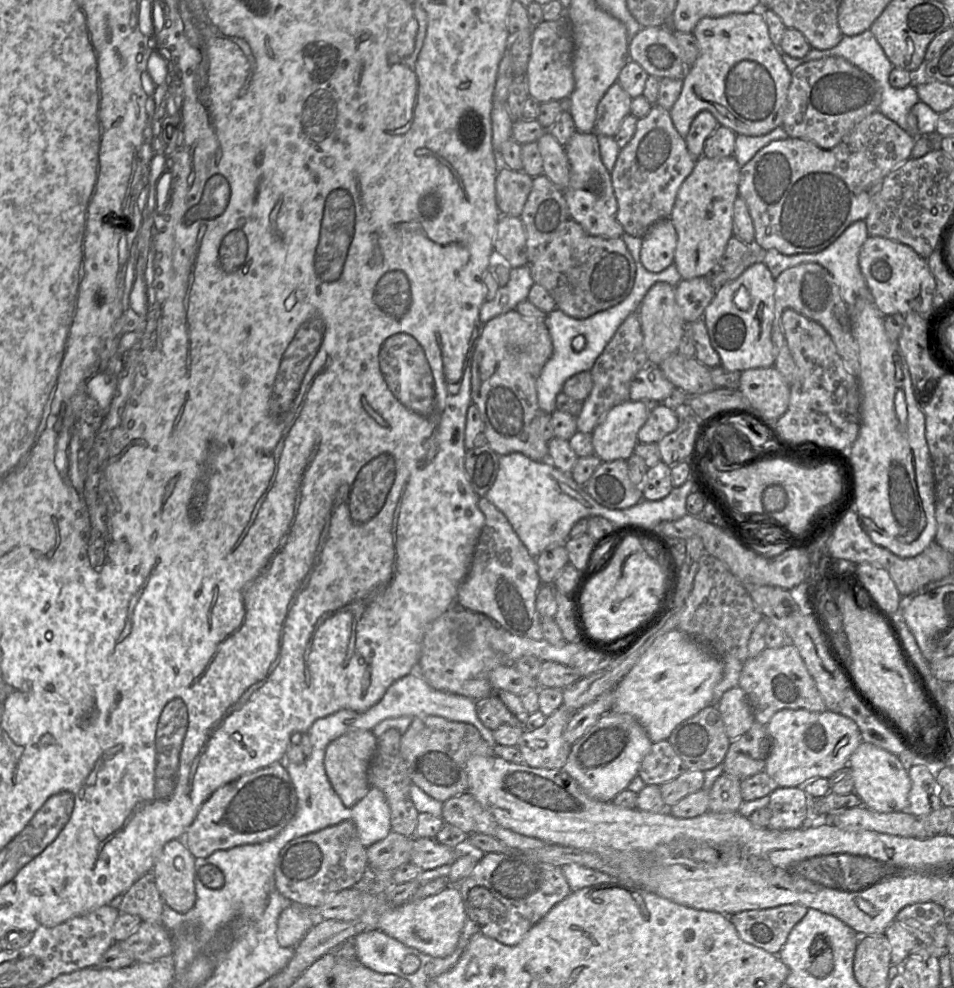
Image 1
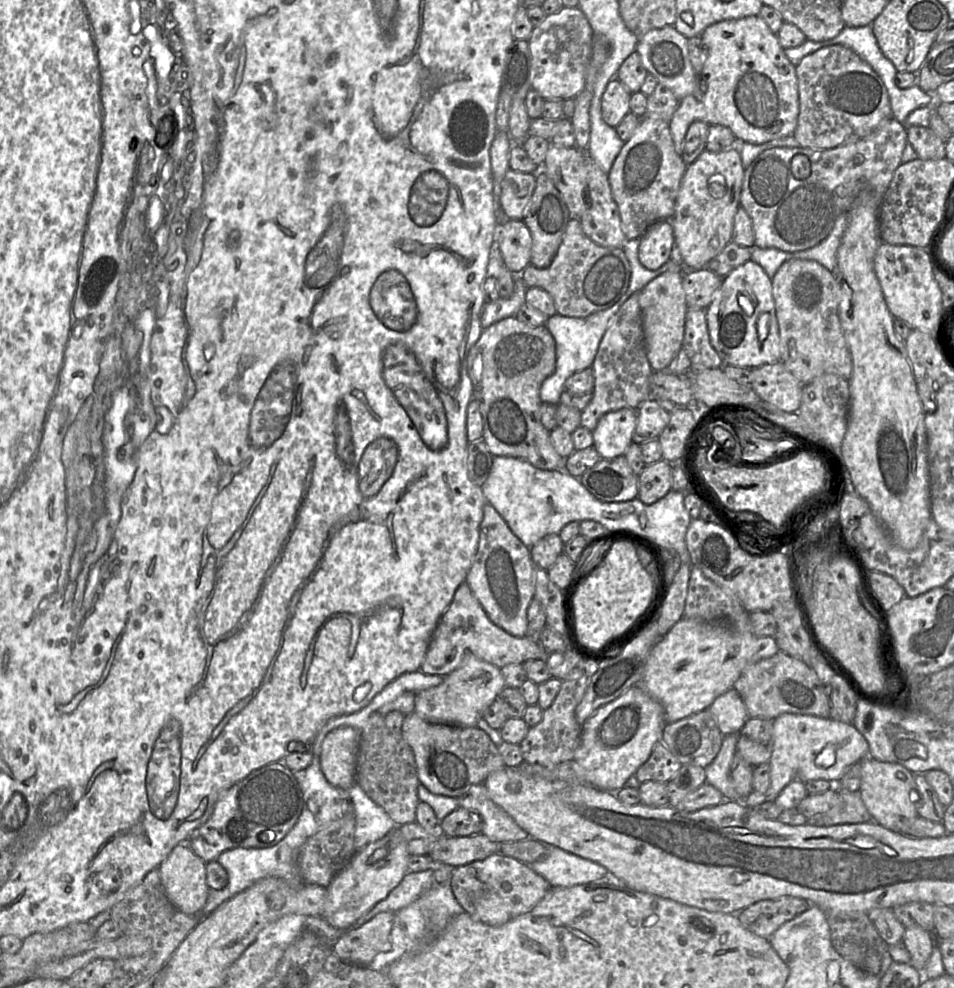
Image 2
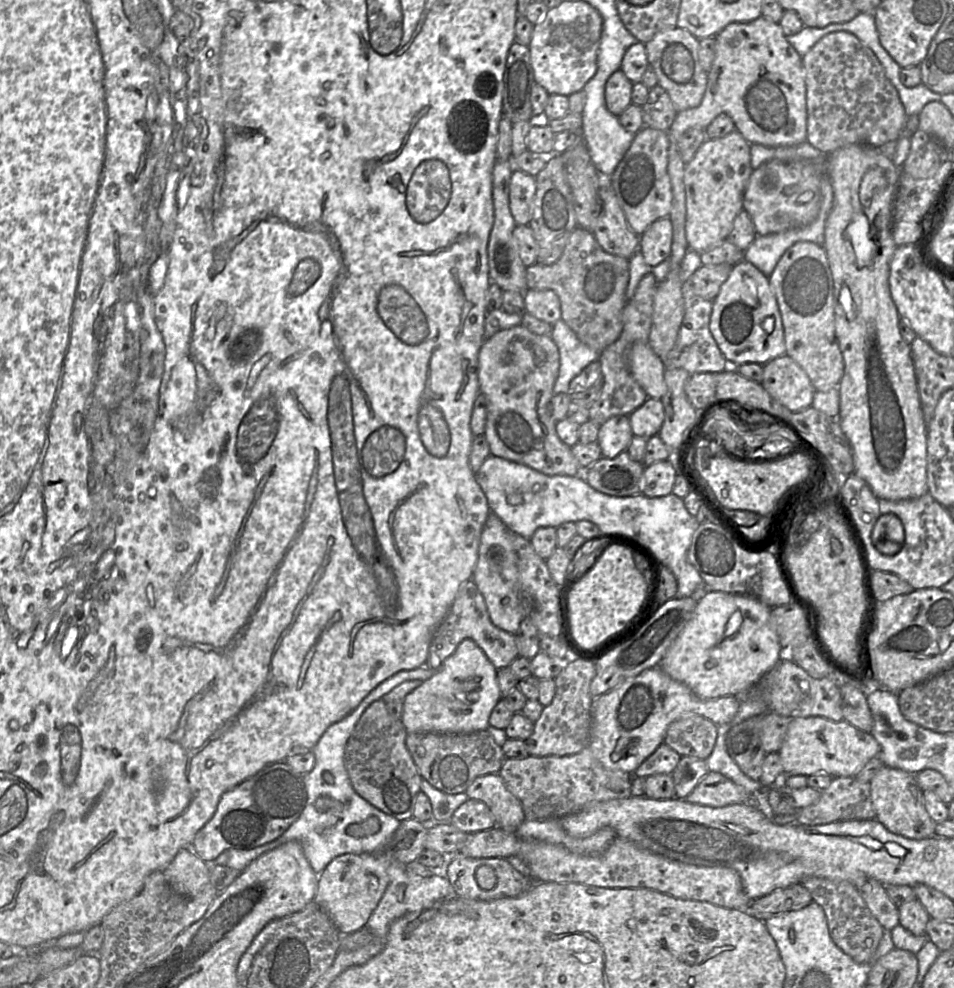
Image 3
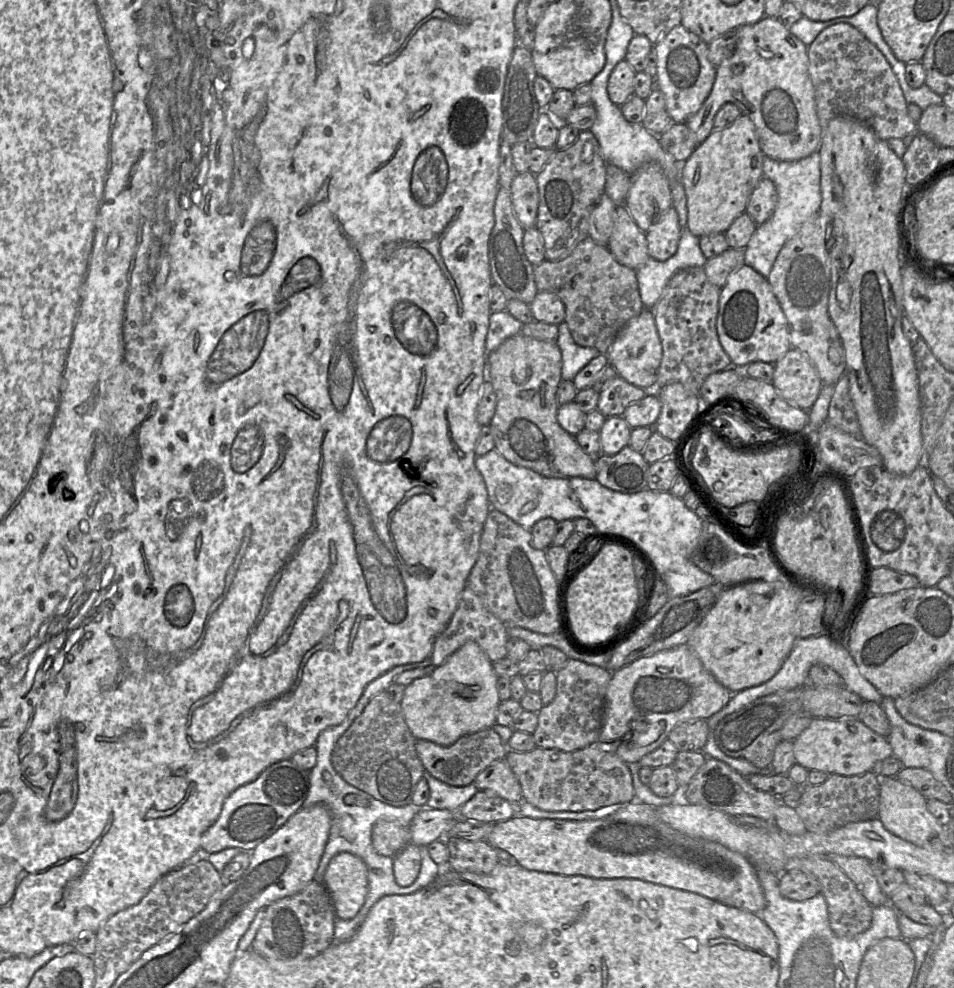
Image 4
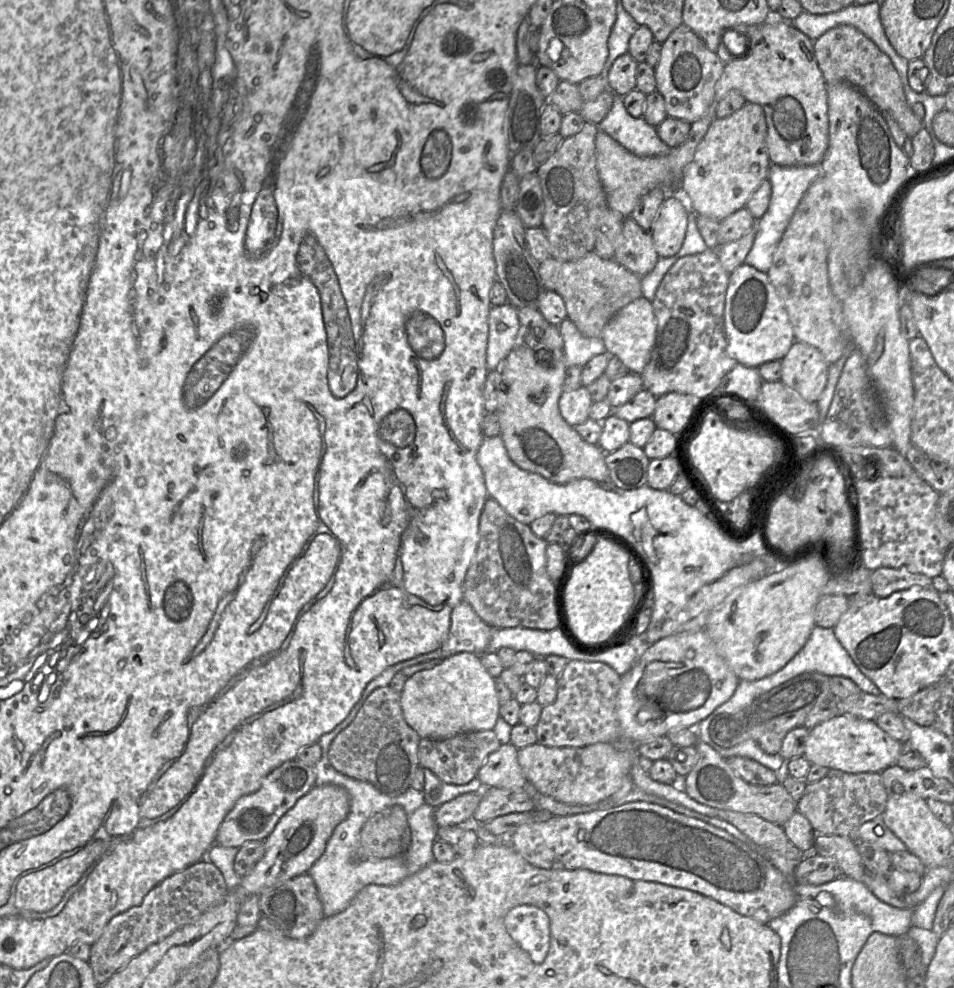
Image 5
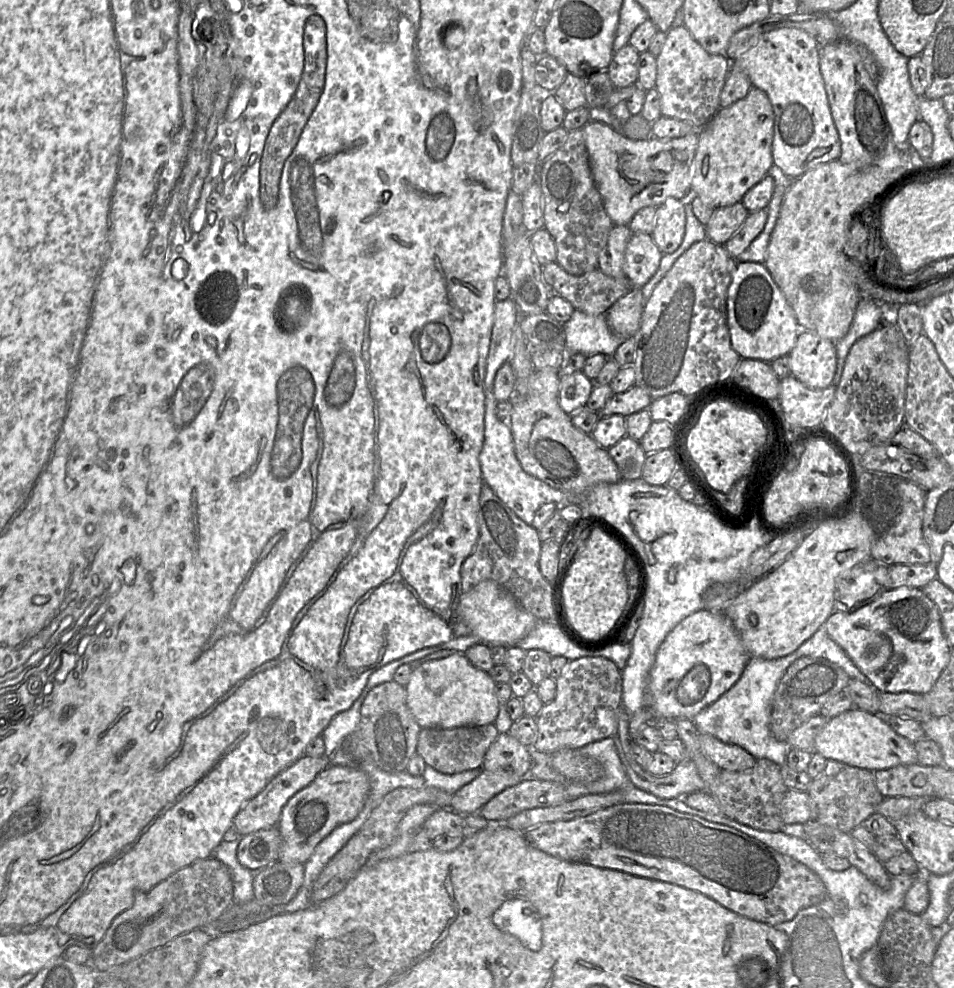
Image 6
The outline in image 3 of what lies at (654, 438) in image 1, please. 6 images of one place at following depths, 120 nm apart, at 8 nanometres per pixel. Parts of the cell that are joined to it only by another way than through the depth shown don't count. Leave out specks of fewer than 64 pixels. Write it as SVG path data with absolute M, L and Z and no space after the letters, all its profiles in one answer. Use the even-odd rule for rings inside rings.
M649 397L629 415L633 434L646 439L659 434L664 419L665 411L661 399Z

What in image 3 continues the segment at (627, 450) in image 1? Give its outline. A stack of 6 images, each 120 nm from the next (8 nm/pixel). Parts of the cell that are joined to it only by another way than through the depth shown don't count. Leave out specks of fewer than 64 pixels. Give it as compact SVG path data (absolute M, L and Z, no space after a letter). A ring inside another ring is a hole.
M618 415L609 418L600 427L596 442L605 458L615 458L627 448L634 434L629 416Z

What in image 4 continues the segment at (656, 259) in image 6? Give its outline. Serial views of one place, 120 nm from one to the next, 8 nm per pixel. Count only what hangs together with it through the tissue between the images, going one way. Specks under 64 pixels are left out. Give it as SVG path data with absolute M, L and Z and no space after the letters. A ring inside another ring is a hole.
M616 205L615 224L607 247L620 264L634 270L650 258L646 232L637 226L625 205Z

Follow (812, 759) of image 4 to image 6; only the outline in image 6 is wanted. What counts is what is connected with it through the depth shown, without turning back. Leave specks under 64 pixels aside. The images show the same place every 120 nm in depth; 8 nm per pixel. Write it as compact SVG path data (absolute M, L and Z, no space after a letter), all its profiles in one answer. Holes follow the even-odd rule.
M856 707L827 722L815 738L814 752L827 760L836 760L870 771L917 764L917 752L912 742L897 734L881 715L871 714Z

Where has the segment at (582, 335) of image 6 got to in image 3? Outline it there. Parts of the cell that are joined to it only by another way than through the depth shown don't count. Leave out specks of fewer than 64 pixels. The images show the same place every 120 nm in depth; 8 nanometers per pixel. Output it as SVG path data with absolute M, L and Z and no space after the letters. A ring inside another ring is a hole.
M559 319L552 325L551 338L556 344L560 367L553 392L569 393L569 384L585 367L598 360L600 353L582 343L574 331Z

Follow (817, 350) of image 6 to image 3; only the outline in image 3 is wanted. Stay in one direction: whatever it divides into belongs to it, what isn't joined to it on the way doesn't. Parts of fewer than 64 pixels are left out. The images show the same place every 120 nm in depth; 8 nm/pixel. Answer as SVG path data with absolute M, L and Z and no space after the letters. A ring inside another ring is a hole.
M784 354L763 365L765 390L792 412L812 406L816 389L803 368Z

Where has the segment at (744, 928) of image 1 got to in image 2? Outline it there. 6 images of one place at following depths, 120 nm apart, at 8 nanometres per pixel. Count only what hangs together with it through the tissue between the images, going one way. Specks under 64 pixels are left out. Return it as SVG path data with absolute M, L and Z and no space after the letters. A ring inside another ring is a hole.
M782 896L758 901L736 915L744 928L768 940L780 926L805 912L810 905L803 898Z

